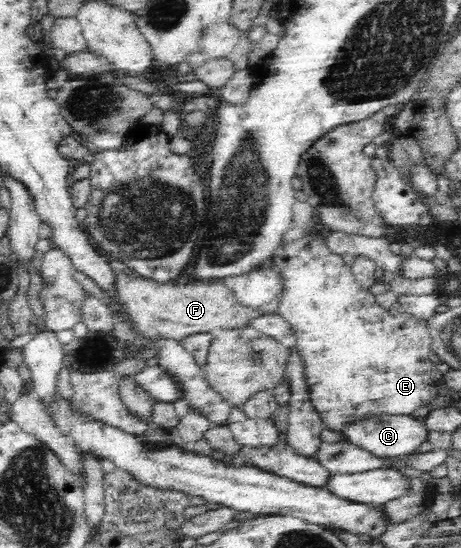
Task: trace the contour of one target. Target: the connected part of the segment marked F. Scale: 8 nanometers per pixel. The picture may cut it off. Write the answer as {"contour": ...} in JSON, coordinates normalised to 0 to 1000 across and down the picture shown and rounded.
{"contour":[[[252,498],[252,531],[269,569],[291,591],[295,606],[325,620],[354,617],[399,620],[425,608],[460,602],[534,599],[573,571],[523,557],[510,544],[495,513],[425,513],[408,518],[343,516],[306,507],[295,498]]]}

